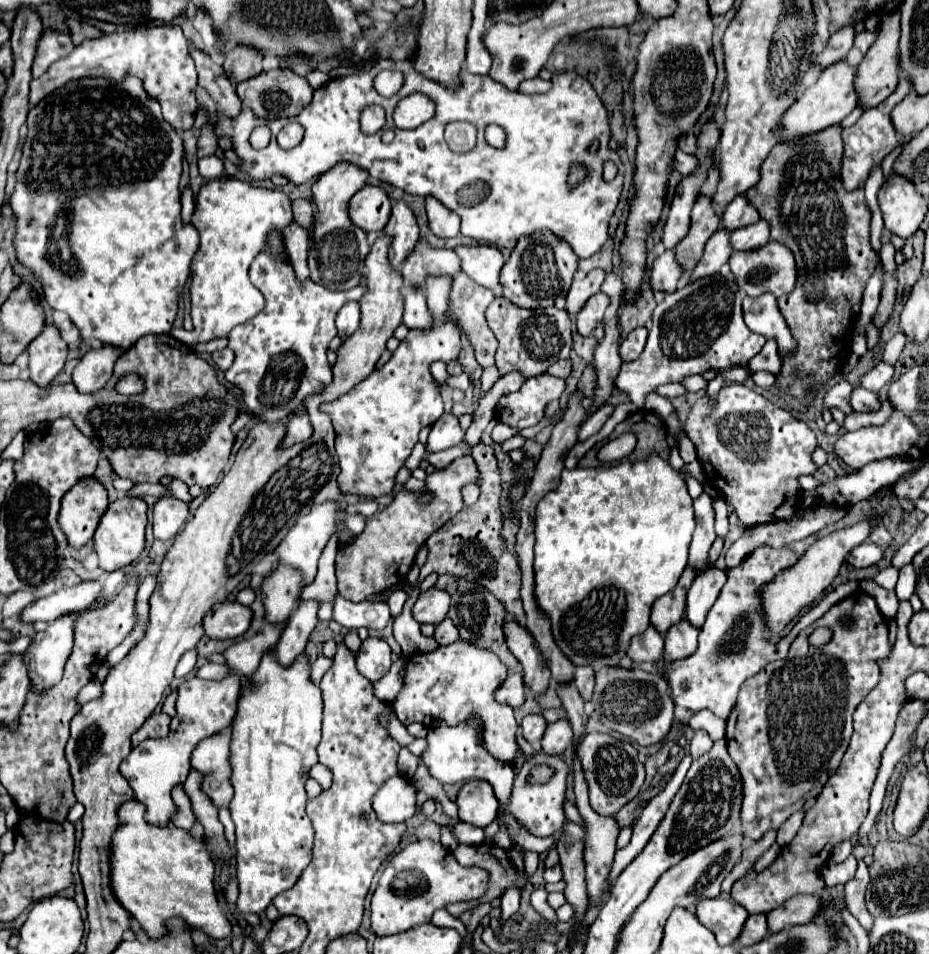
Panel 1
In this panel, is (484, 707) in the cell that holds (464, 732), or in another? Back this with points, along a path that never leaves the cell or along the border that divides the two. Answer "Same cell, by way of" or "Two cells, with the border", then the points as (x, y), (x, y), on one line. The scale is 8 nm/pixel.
Two cells, with the border (471, 718), (473, 716), (478, 717), (480, 722), (482, 722), (483, 741), (486, 743), (491, 755), (495, 756), (495, 759), (499, 761), (513, 765)

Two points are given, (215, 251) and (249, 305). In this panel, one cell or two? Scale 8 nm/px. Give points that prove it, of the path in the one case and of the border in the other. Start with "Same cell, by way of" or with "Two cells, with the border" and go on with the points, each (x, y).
Same cell, by way of (237, 272)

